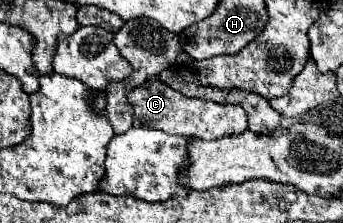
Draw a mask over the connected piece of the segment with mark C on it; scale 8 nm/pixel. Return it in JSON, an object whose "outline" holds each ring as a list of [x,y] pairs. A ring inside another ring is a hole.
{"outline":[[[148,77],[144,85],[134,87],[128,93],[128,103],[134,107],[134,127],[154,127],[172,135],[198,137],[198,139],[220,139],[226,135],[244,133],[246,113],[238,105],[218,105],[214,101],[190,99],[180,91],[174,91],[158,77]]]}

